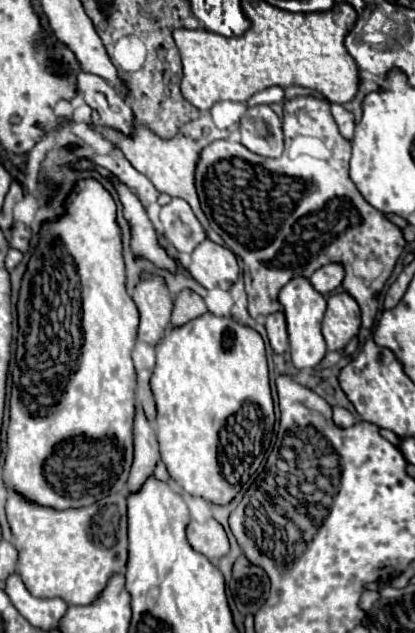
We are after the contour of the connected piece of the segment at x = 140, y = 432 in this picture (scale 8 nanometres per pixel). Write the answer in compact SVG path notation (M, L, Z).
M136 404L136 418L134 418L132 434L134 434L134 462L132 462L132 470L128 478L128 490L136 492L142 486L142 482L154 472L154 466L160 460L154 428L146 420L140 404Z

